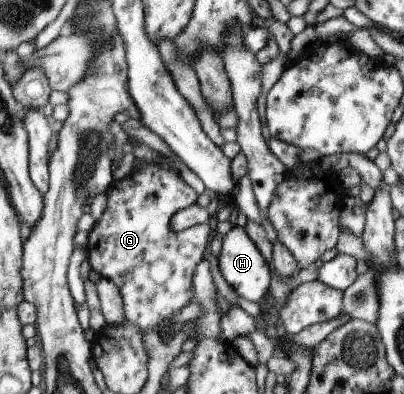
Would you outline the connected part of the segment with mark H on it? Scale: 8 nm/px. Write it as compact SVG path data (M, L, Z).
M234 225L231 230L222 237L222 247L218 256L219 271L224 279L234 287L242 298L257 302L262 301L271 290L273 278L272 264L268 263L263 252L254 243L245 228Z

